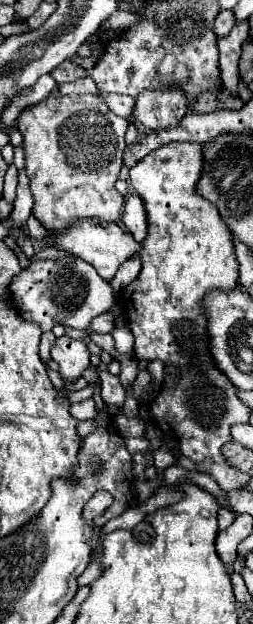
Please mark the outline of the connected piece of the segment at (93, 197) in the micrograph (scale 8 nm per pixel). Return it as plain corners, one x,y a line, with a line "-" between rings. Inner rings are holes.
49,95
45,101
21,111
17,129
23,135
25,171
35,199
33,215
49,233
65,229
77,219
119,219
123,195
115,189
115,181
119,177
121,157
127,147
127,127
127,119
117,117
99,99
99,95
-
83,113
99,113
99,119
85,129
81,121

